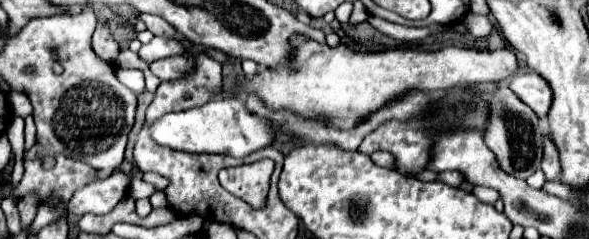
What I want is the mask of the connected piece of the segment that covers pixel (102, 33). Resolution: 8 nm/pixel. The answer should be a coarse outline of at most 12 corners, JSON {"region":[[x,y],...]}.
{"region":[[97,21],[93,51],[109,63],[115,63],[119,47],[105,21]]}

